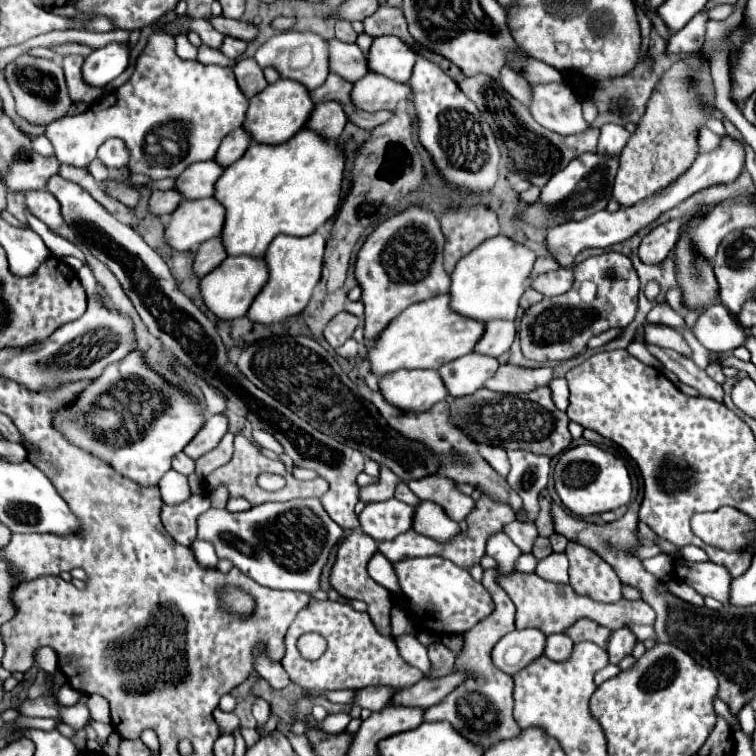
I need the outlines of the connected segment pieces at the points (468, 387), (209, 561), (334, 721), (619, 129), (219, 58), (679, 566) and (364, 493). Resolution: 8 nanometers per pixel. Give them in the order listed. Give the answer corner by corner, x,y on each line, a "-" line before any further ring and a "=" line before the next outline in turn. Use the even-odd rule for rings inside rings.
468,354
454,362
444,364
438,372
450,392
450,396
462,396
462,394
474,394
478,388
484,386
492,374
500,368
500,362
492,356
484,354
=
196,539
192,543
191,549
194,552
196,560
198,560
202,566
215,568
219,559
212,543
=
336,713
328,715
322,722
307,723
308,728
318,728
328,734
336,735
344,731
351,721
347,713
=
604,124
600,128
600,140
598,140
598,154
602,156
618,156
620,150
626,146
630,134
624,126
618,124
=
204,44
198,48
198,60
202,64
216,64
216,66
232,66
234,64
234,60
226,58
220,50
212,50
212,48
204,46
=
676,560
674,570
676,570
678,578
684,580
686,584
690,584
698,594
712,596
722,604
728,602
732,576
724,566
712,564
712,562
=
380,466
379,482
374,486
360,487
359,499
365,502
379,502
392,498
400,479
386,466

